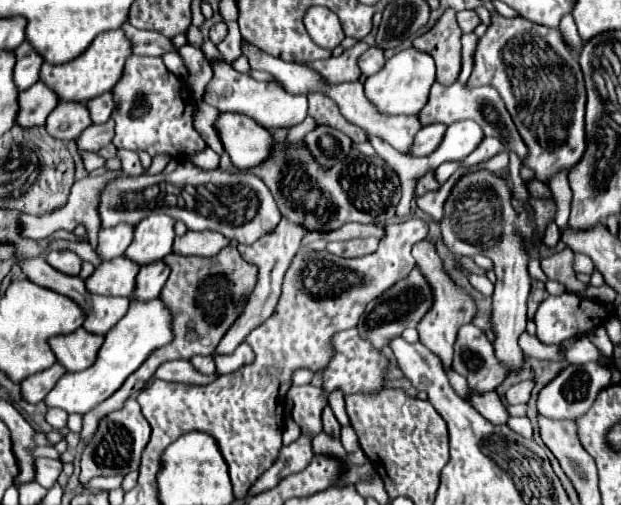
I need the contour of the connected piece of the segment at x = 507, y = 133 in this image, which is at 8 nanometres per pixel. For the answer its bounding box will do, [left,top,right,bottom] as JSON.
[417,83,527,159]

